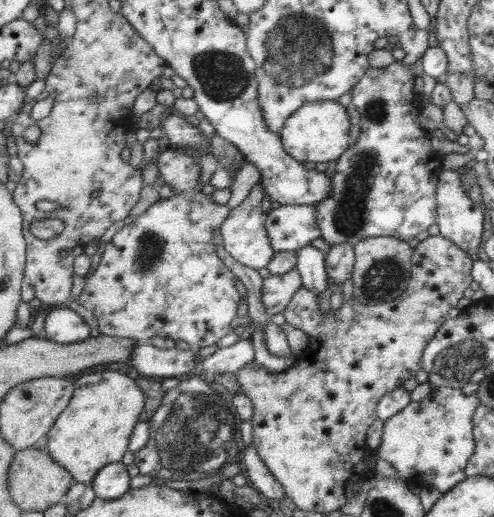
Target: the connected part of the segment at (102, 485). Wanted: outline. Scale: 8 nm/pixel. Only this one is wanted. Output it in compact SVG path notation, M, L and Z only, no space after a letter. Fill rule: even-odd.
M121 461L106 464L100 468L92 480L95 495L106 499L122 497L130 489L126 465Z

